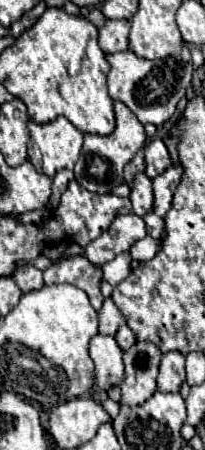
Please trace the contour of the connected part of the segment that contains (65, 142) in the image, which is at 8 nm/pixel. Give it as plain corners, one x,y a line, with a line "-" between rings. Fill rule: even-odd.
63,116
47,124
27,124
31,132
29,160
33,166
47,174
55,176
61,168
73,168
83,146
83,134

